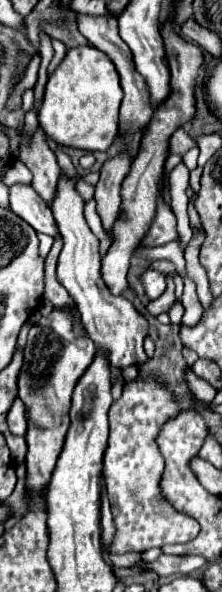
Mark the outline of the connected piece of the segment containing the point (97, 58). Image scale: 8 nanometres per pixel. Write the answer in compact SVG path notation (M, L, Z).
M79 46L71 48L61 64L55 68L53 74L49 74L47 86L43 100L37 108L37 118L39 118L39 128L43 134L51 140L55 140L61 146L71 146L87 152L97 152L97 150L107 150L117 134L119 128L119 104L123 98L123 90L119 86L119 74L109 60L109 56L93 46Z

